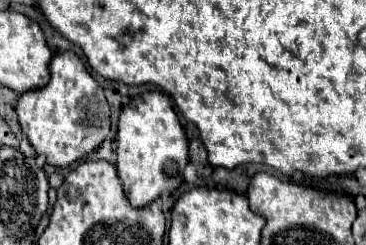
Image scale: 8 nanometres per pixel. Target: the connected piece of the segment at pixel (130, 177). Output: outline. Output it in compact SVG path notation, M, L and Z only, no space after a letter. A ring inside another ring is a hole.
M159 91L143 93L131 99L131 103L123 107L121 111L119 131L117 131L117 173L119 173L119 179L123 183L123 193L127 195L129 203L133 207L145 207L147 203L159 199L161 195L175 191L183 183L183 169L187 163L189 163L187 137L171 105L171 99Z

